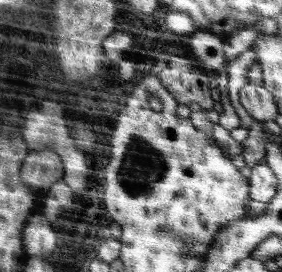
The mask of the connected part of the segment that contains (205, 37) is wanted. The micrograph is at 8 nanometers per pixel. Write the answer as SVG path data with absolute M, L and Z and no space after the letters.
M207 31L194 32L187 37L188 45L196 58L209 69L219 69L225 61L224 39Z

